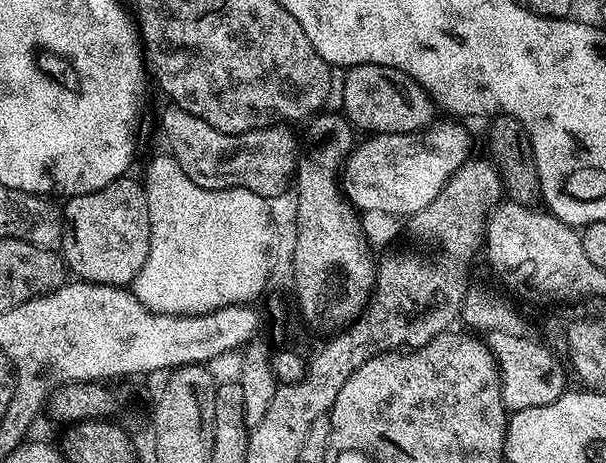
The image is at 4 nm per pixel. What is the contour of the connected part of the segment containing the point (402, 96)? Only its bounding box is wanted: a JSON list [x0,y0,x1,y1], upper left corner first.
[342,64,436,134]

